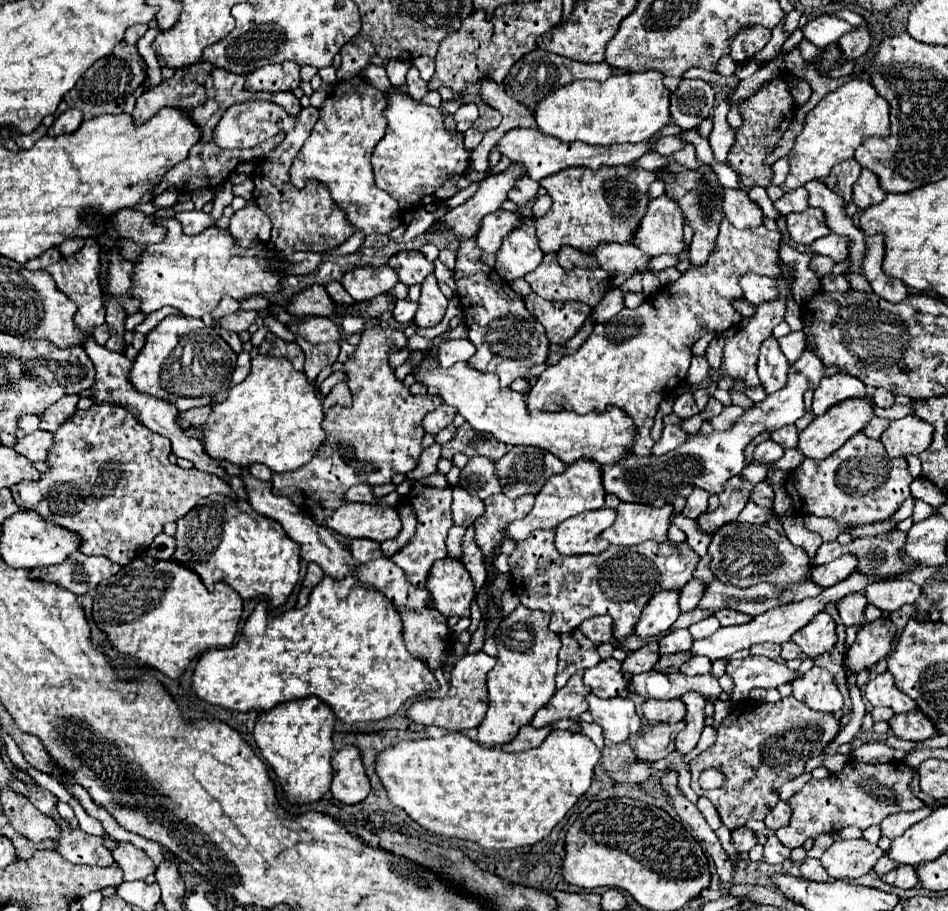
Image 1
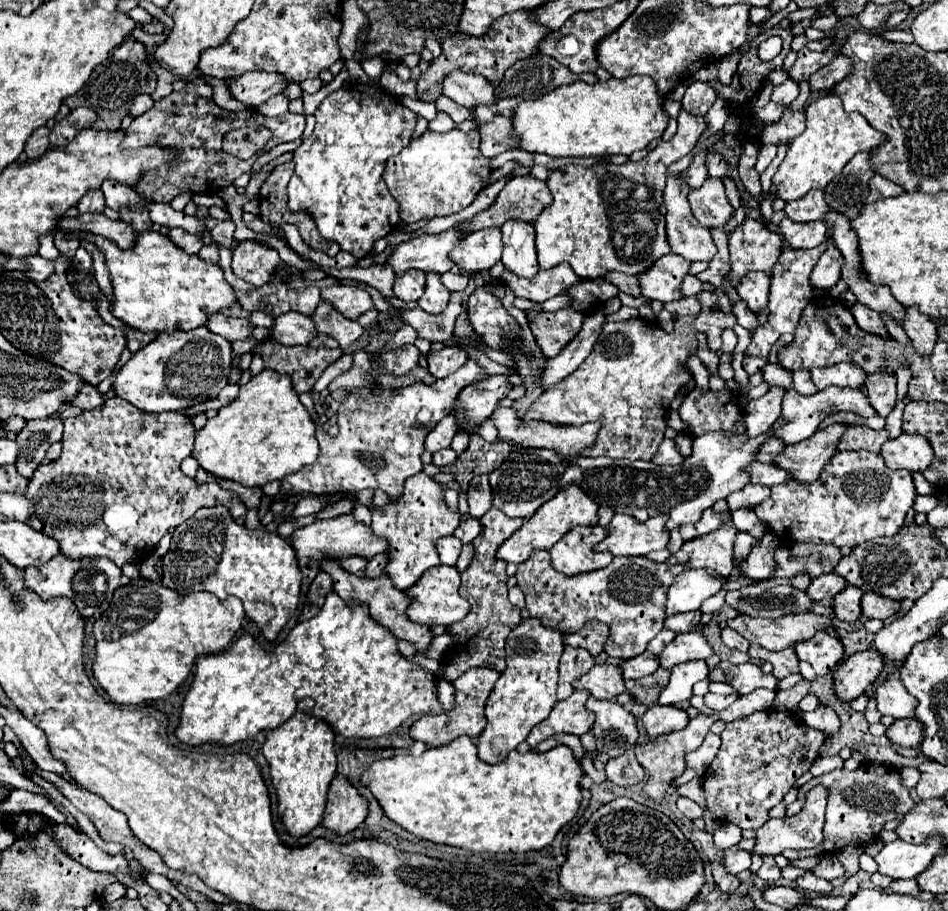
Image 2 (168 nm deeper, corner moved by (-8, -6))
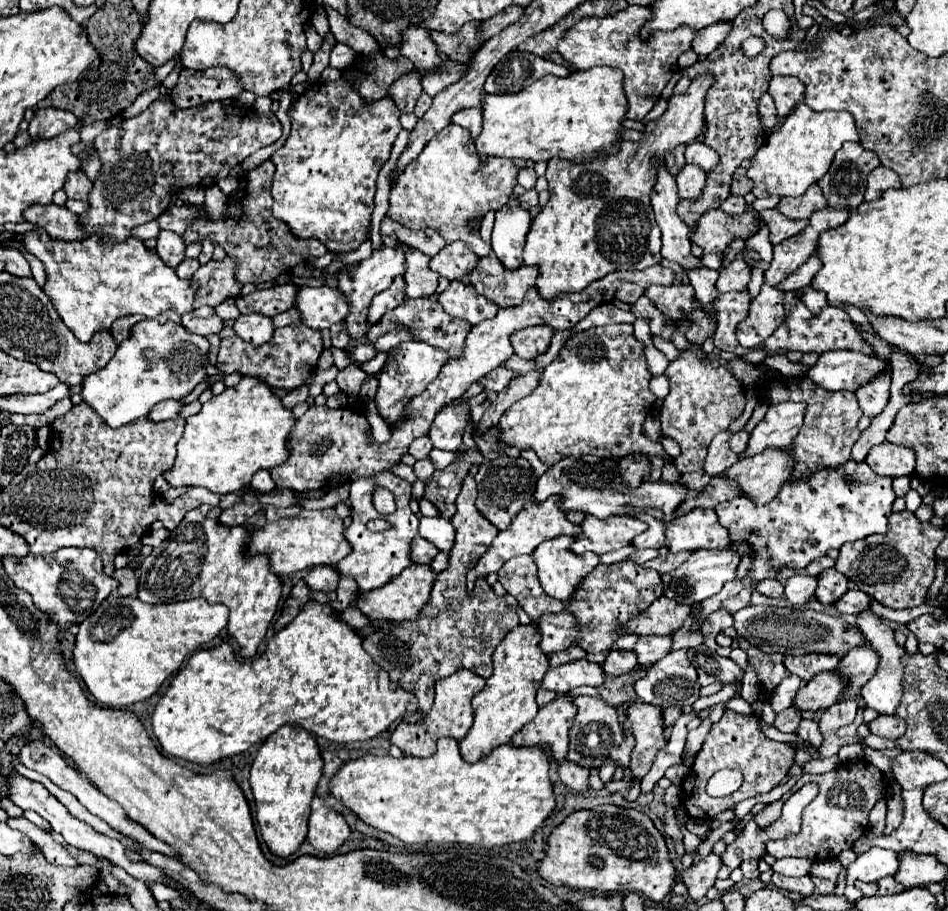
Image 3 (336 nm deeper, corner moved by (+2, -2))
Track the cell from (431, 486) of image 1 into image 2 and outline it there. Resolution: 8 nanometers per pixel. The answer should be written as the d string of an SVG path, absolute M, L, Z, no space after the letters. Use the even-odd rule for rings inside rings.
M423 471L409 477L405 481L405 493L397 503L389 503L385 507L373 507L373 533L385 537L389 541L389 565L385 573L393 579L397 589L411 589L425 571L441 565L439 553L435 549L435 541L439 537L451 535L461 523L463 515L459 509L449 509L445 503L445 489L433 477Z

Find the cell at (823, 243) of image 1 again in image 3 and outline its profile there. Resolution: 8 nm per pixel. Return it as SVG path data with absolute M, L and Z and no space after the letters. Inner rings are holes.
M809 257L801 267L797 267L791 275L787 275L787 279L783 279L777 289L781 291L797 291L797 289L803 289L809 285L811 277L815 277L817 269L821 267L821 261L817 261L817 257Z

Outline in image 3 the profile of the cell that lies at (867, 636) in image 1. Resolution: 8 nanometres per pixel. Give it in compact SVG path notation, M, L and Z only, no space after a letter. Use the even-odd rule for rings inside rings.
M819 673L797 691L791 705L799 711L827 709L839 701L841 685L845 685L845 681L841 681L835 673Z

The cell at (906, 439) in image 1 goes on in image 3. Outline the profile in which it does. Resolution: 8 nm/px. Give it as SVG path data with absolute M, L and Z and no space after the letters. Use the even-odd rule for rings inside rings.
M881 443L873 447L865 459L865 463L881 477L903 477L915 471L915 457L913 451L907 447L899 447L893 443Z

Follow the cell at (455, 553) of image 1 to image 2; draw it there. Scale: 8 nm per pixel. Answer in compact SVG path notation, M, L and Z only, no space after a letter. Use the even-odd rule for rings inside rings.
M449 535L449 537L441 537L437 541L437 553L439 553L439 559L443 565L455 565L457 563L457 557L459 557L459 547L461 547L461 541L455 537L455 535Z

